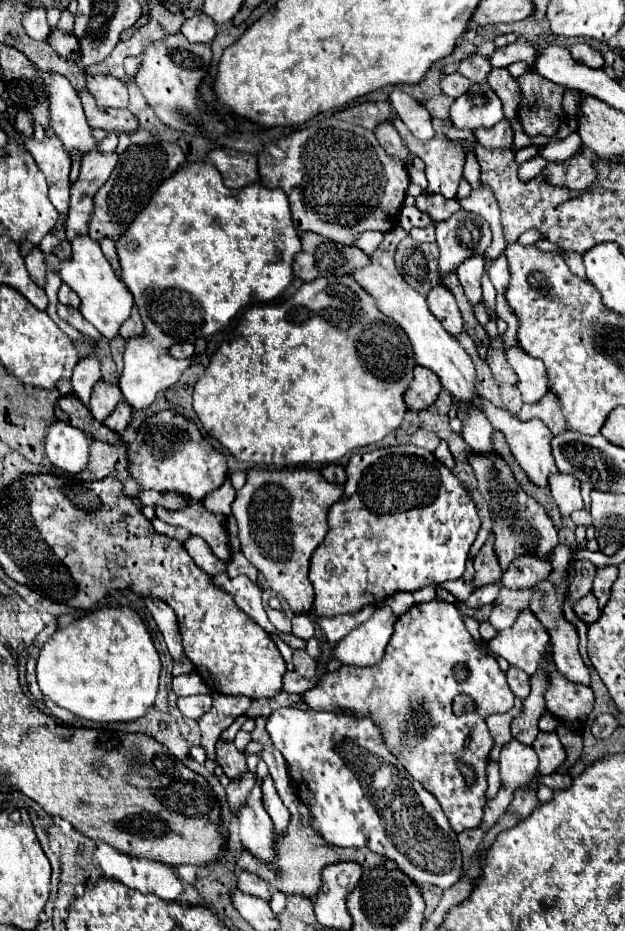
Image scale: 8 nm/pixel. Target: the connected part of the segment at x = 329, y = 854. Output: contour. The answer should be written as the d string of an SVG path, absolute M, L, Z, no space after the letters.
M285 781L285 785L275 785L275 787L277 789L289 789L289 805L285 805L285 807L291 811L291 821L289 821L285 835L275 833L275 837L277 837L277 867L281 869L281 877L273 877L273 873L269 873L269 869L265 869L265 865L261 865L261 861L257 861L257 857L249 857L249 853L245 853L245 849L241 849L241 853L235 859L235 863L239 863L237 865L239 869L245 869L245 871L259 875L261 879L265 879L275 889L279 889L287 895L315 897L315 893L321 887L321 869L325 865L339 863L339 861L357 861L363 867L379 867L383 863L383 859L377 853L371 853L369 849L343 849L337 845L329 845L319 833L313 831L309 811L299 801L299 797L293 793L291 781Z

